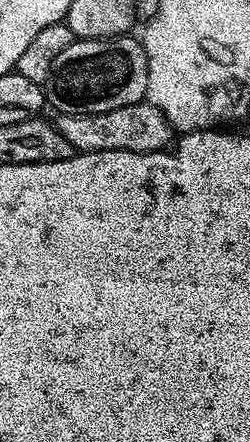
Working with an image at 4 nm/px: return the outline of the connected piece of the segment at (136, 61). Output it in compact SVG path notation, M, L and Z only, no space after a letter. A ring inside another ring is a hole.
M126 34L111 40L74 39L73 44L55 58L55 66L51 66L51 74L44 82L48 107L53 107L54 113L62 116L90 116L142 103L147 90L147 54L144 43L133 38Z

